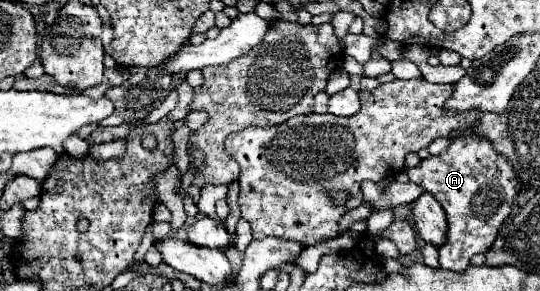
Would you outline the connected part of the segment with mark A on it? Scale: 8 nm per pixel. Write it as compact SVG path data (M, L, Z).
M476 136L456 138L444 154L430 156L416 168L406 166L404 172L412 182L422 184L446 210L450 230L446 244L440 248L440 268L452 272L464 272L474 254L482 254L492 246L518 198L518 180L510 162L494 152L488 140Z

